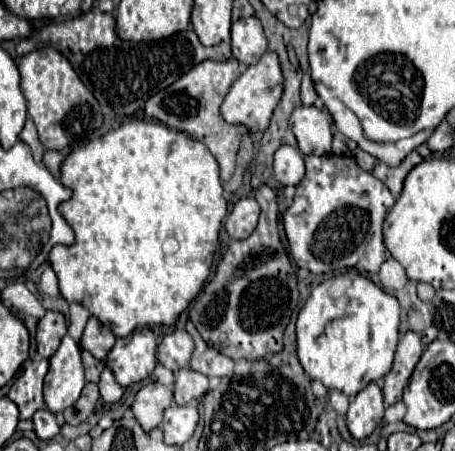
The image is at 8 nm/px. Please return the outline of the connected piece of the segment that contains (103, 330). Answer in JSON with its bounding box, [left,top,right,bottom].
[81,316,115,360]

